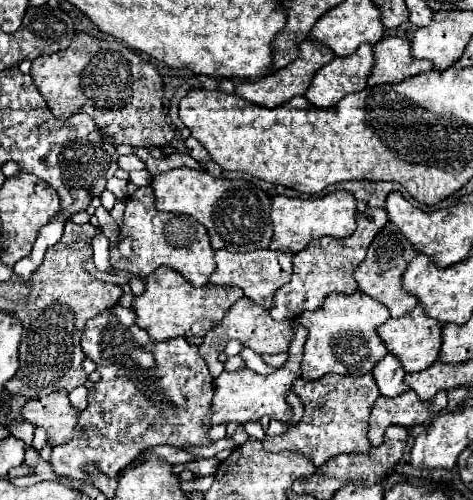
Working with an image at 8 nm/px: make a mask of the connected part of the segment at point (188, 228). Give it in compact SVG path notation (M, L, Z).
M149 186L137 188L137 192L127 198L121 236L131 236L135 256L131 260L123 258L119 262L111 262L111 266L117 270L127 270L137 276L149 276L159 266L171 266L195 286L205 286L209 282L209 276L215 272L215 250L209 244L205 226L185 214L157 212L153 190Z

